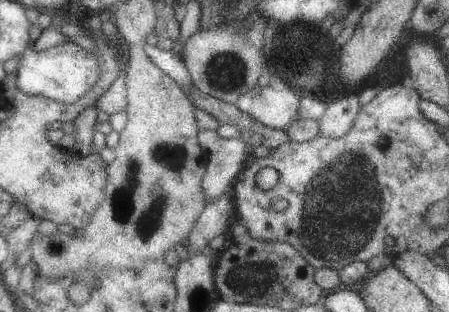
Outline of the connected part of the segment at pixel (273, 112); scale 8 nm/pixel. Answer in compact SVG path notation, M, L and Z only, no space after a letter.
M259 87L243 94L235 104L243 113L273 129L287 130L297 119L299 98L294 89L275 90L271 87Z

